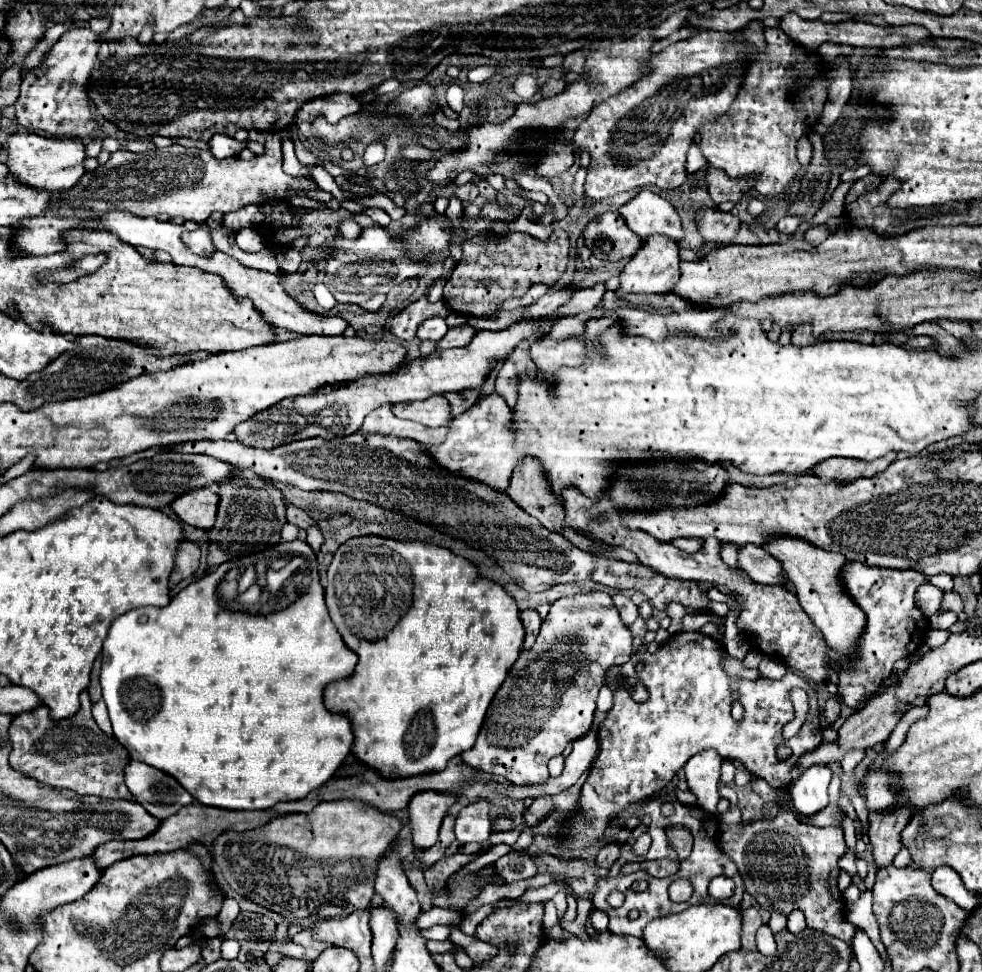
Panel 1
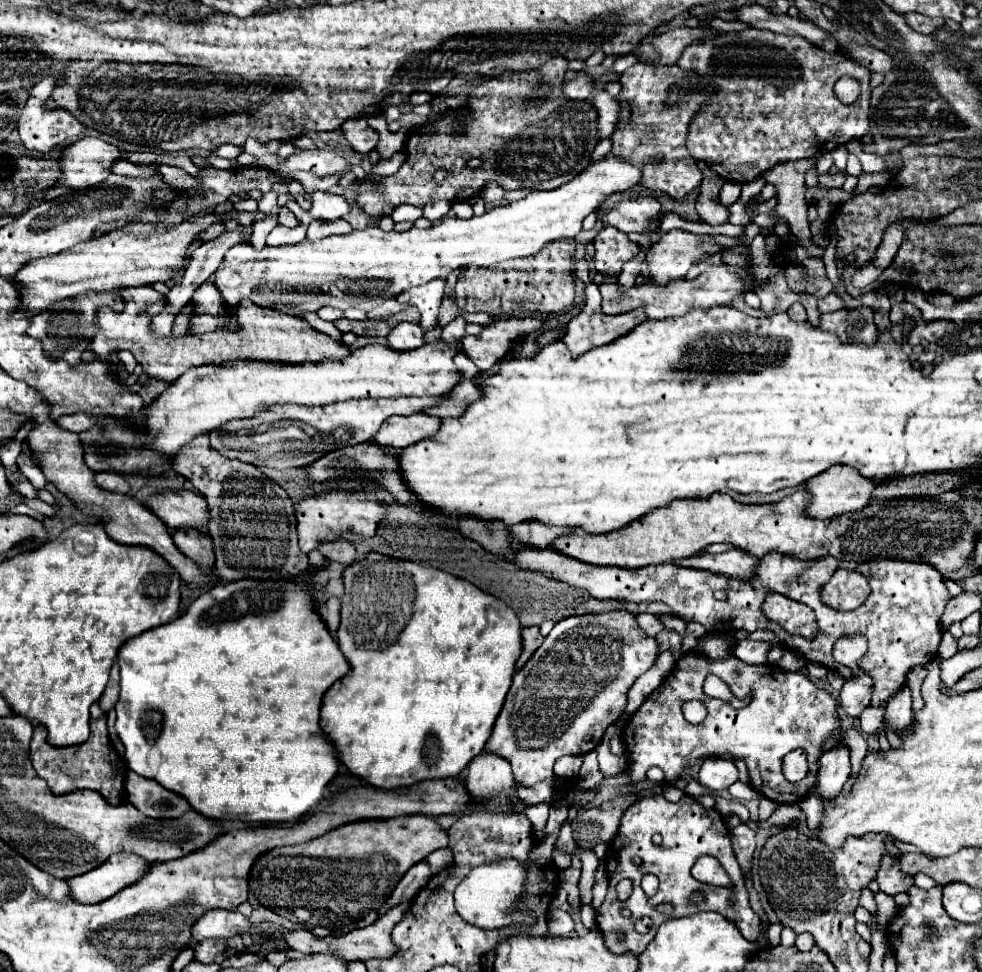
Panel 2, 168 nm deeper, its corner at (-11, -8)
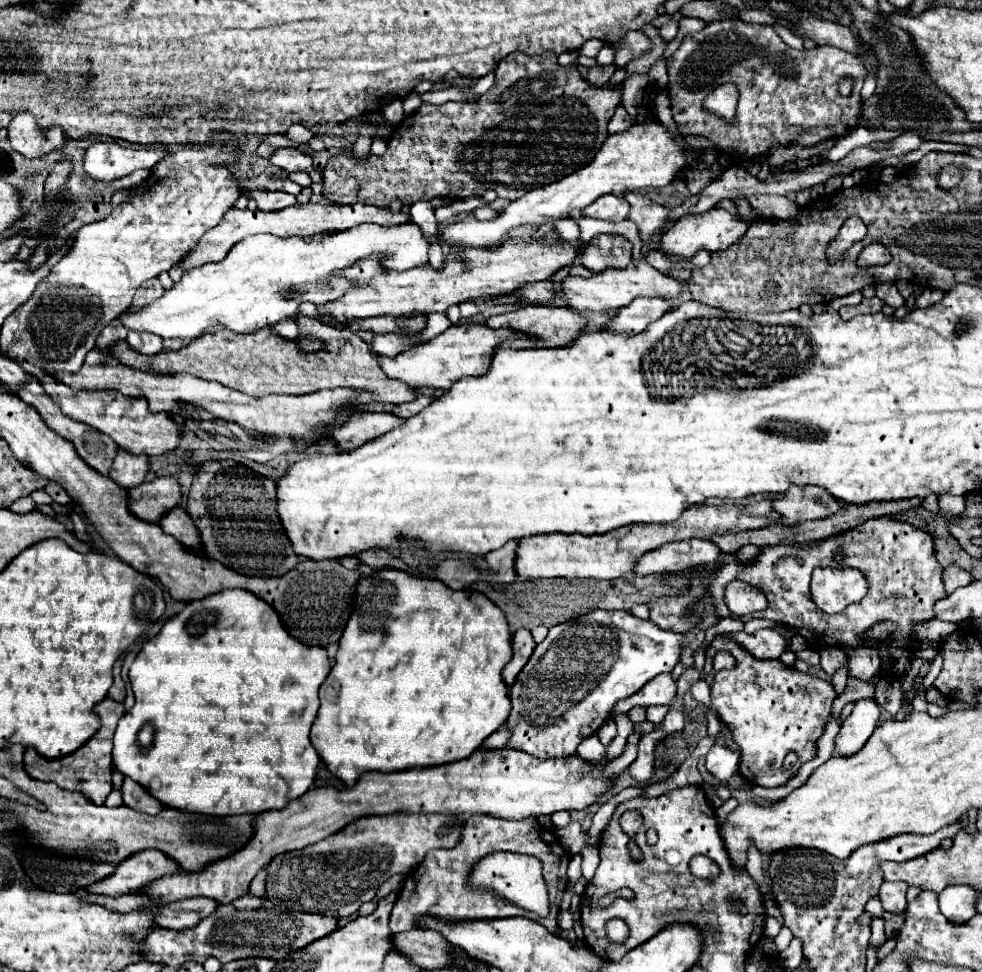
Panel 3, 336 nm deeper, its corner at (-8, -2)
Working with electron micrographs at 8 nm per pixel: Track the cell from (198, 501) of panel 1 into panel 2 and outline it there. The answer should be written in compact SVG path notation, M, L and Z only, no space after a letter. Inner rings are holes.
M168 491L160 495L152 495L146 501L146 507L154 511L168 527L184 529L184 527L206 527L210 521L208 507L202 495L192 491Z

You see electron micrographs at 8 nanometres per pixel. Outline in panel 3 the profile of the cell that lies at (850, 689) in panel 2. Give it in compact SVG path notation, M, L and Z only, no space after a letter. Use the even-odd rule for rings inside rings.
M863 649L863 653L855 653L855 657L849 659L849 679L859 679L871 683L879 669L879 653L877 649Z

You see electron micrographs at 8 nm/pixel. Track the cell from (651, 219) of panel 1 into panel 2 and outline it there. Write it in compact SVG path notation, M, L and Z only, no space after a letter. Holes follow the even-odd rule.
M638 197L620 201L612 209L598 209L596 215L604 227L618 227L624 233L646 233L646 223L660 213L660 201L654 197Z

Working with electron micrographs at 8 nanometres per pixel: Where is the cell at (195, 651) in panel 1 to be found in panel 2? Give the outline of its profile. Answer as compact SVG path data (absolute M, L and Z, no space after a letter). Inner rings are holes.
M246 579L232 581L232 583L216 585L210 591L206 591L204 595L200 595L188 607L188 611L184 615L180 615L178 619L174 619L162 627L150 629L134 639L128 639L118 653L122 689L120 689L120 699L114 707L116 709L114 729L120 737L120 741L124 743L124 761L128 765L128 769L132 769L134 773L138 773L146 779L154 779L156 783L160 783L164 789L168 789L172 793L178 793L180 797L184 797L190 803L190 807L194 811L198 811L200 815L204 815L208 819L222 821L222 817L236 817L244 823L292 823L300 815L314 809L324 797L324 787L338 771L338 757L334 755L334 747L326 741L326 735L322 735L320 725L318 725L322 695L334 681L338 681L342 675L346 675L350 667L348 667L348 661L344 659L342 651L338 649L338 643L328 633L324 621L318 619L320 617L318 613L314 613L314 607L310 601L312 599L308 597L308 593L296 581L279 579L264 587L260 583L252 583ZM268 589L270 591L282 589L280 603L274 597L270 597L270 603L268 603L268 599L264 599L264 591L268 591Z

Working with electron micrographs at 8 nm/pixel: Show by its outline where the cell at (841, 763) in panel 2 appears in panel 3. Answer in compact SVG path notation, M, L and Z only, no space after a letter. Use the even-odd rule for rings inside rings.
M873 699L855 701L853 713L841 723L841 731L835 737L835 755L851 757L853 753L857 753L877 727L879 715L881 709Z

